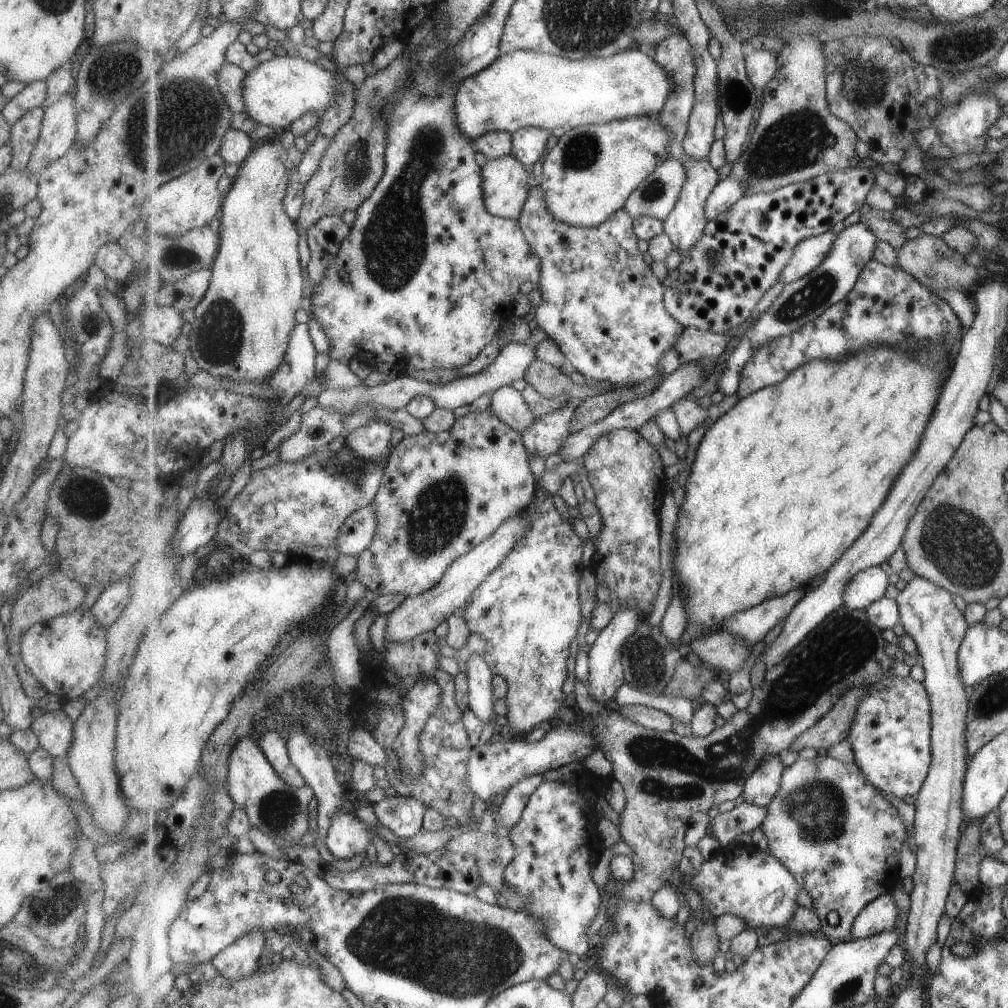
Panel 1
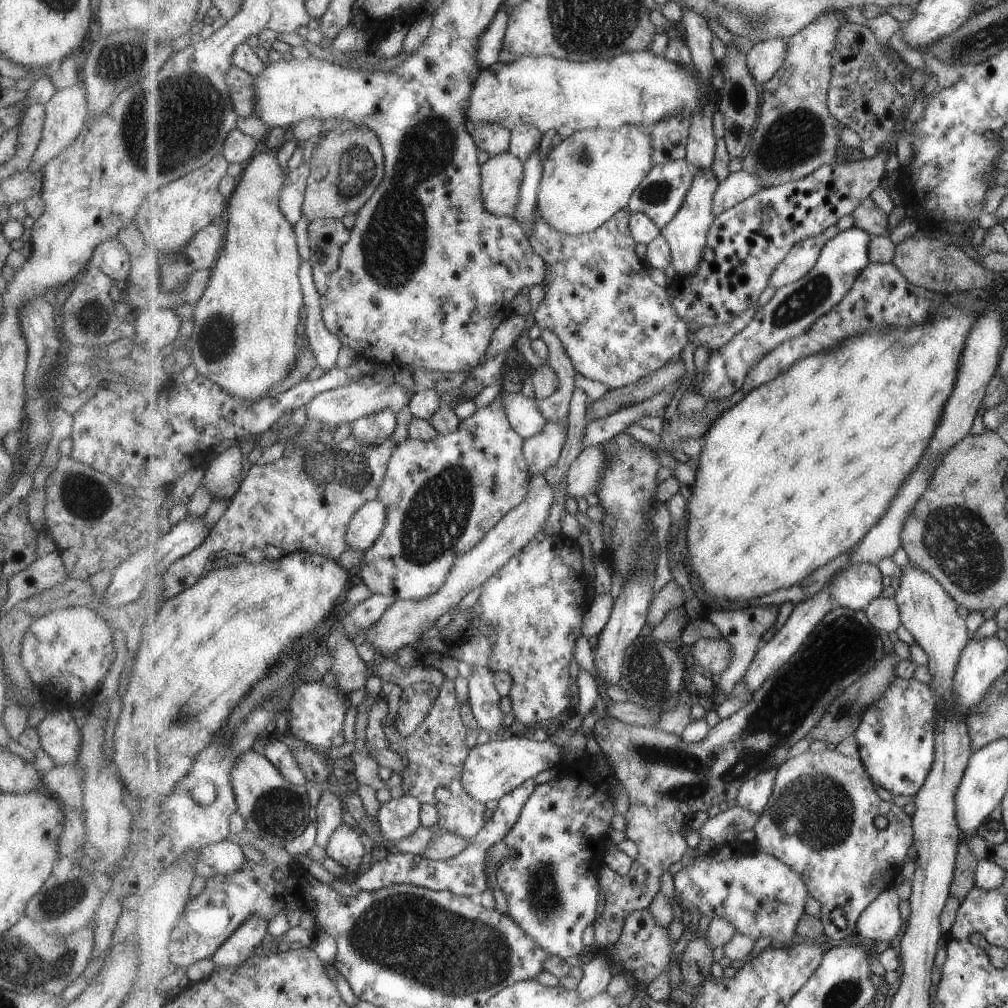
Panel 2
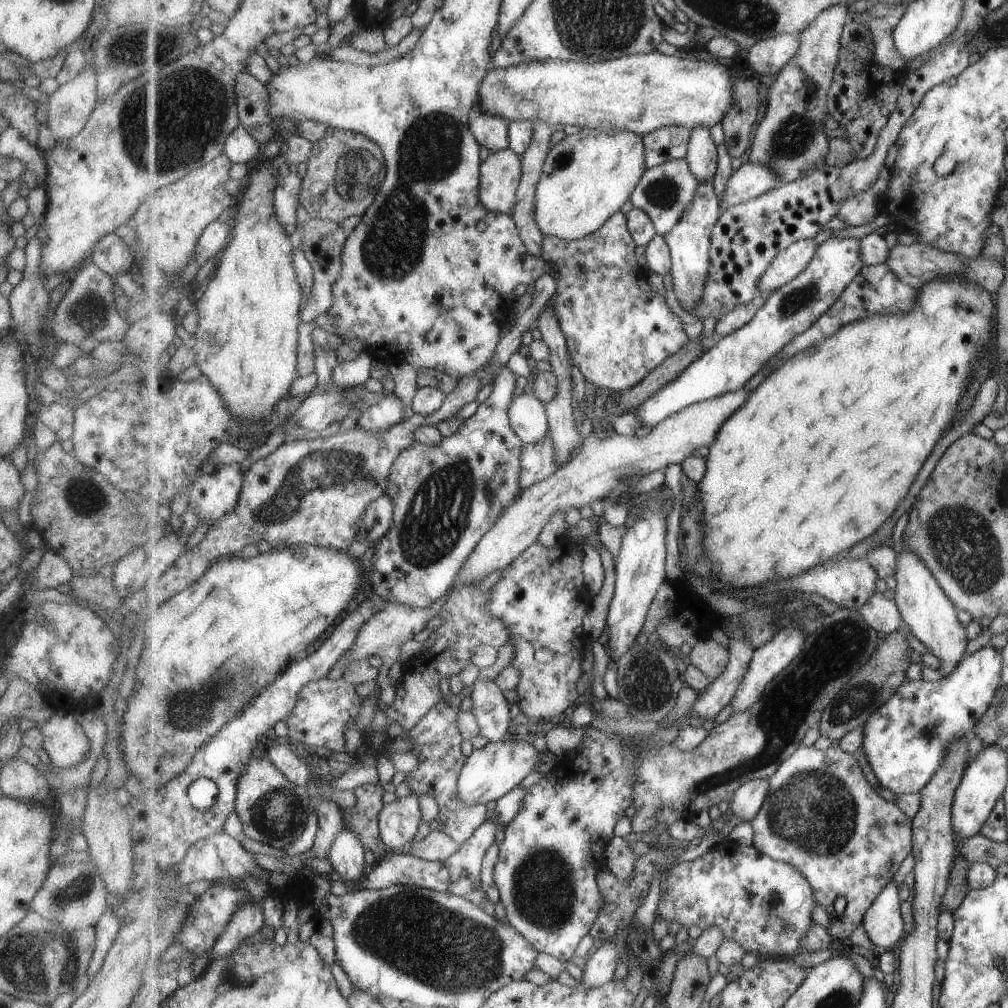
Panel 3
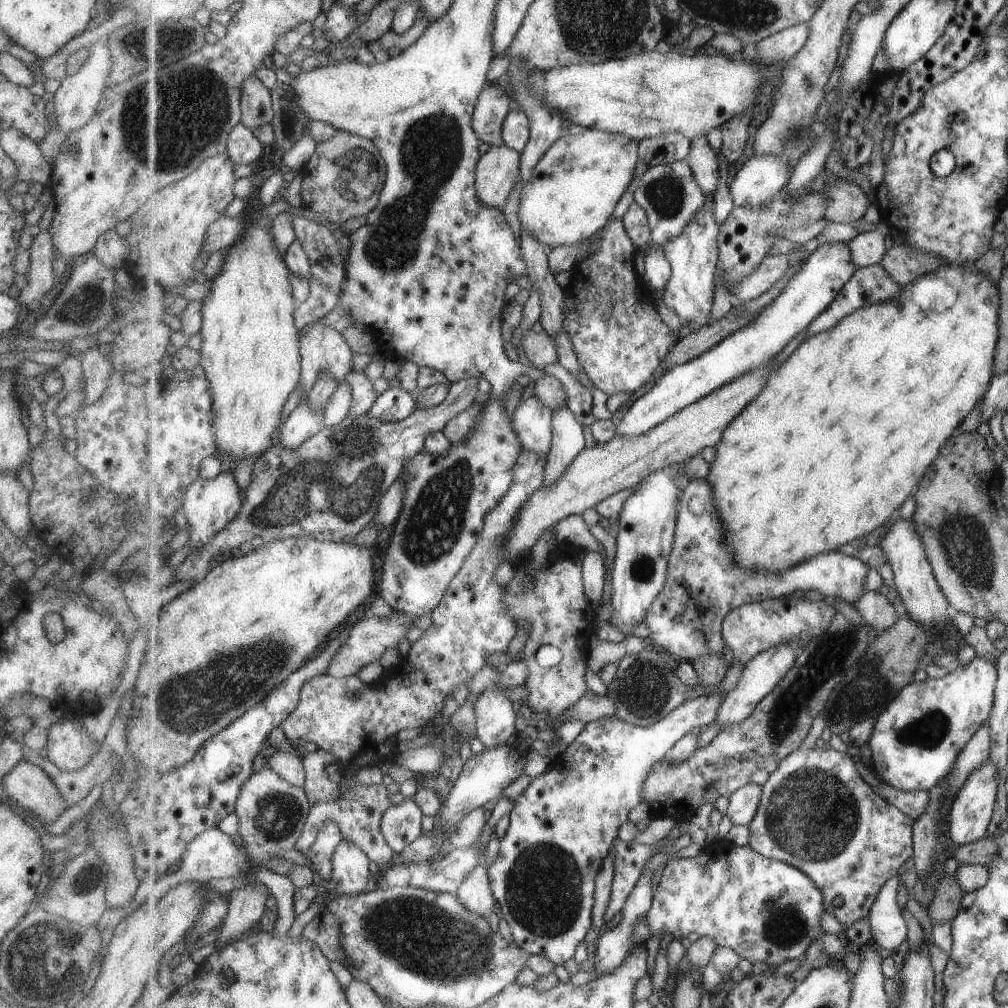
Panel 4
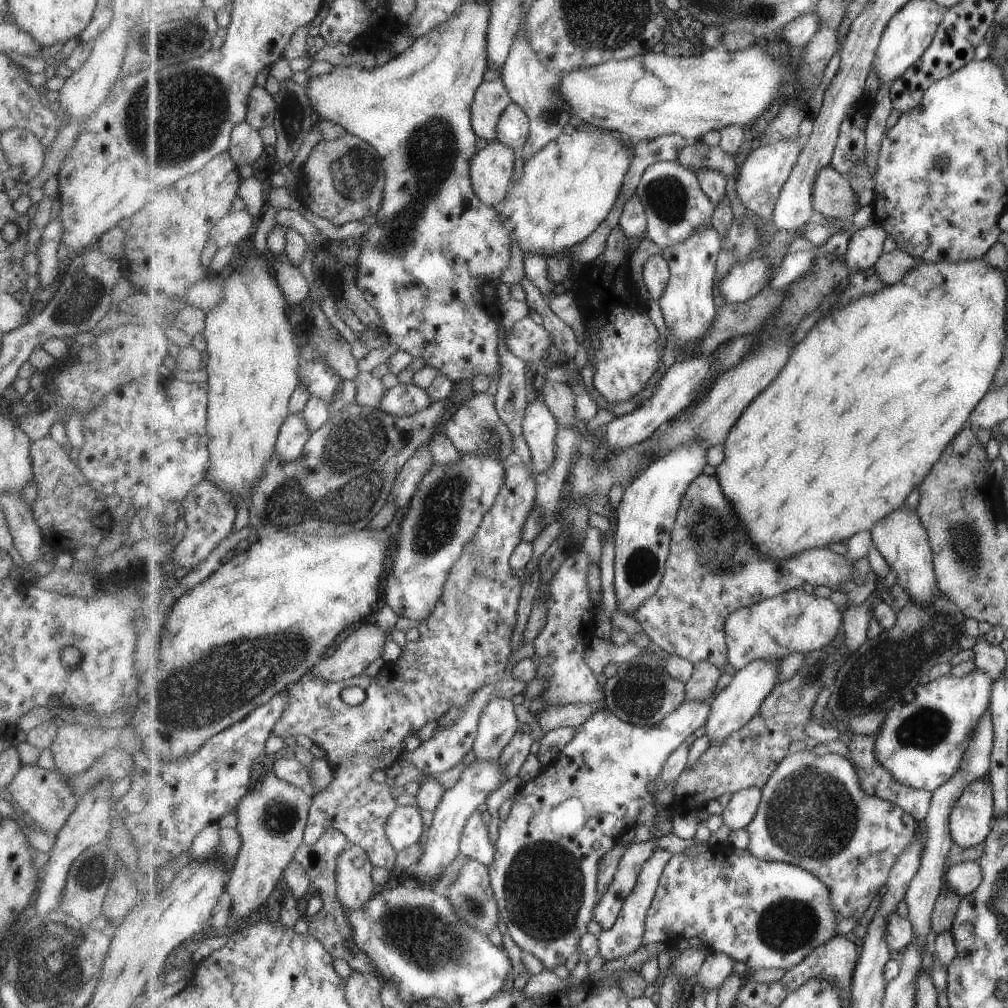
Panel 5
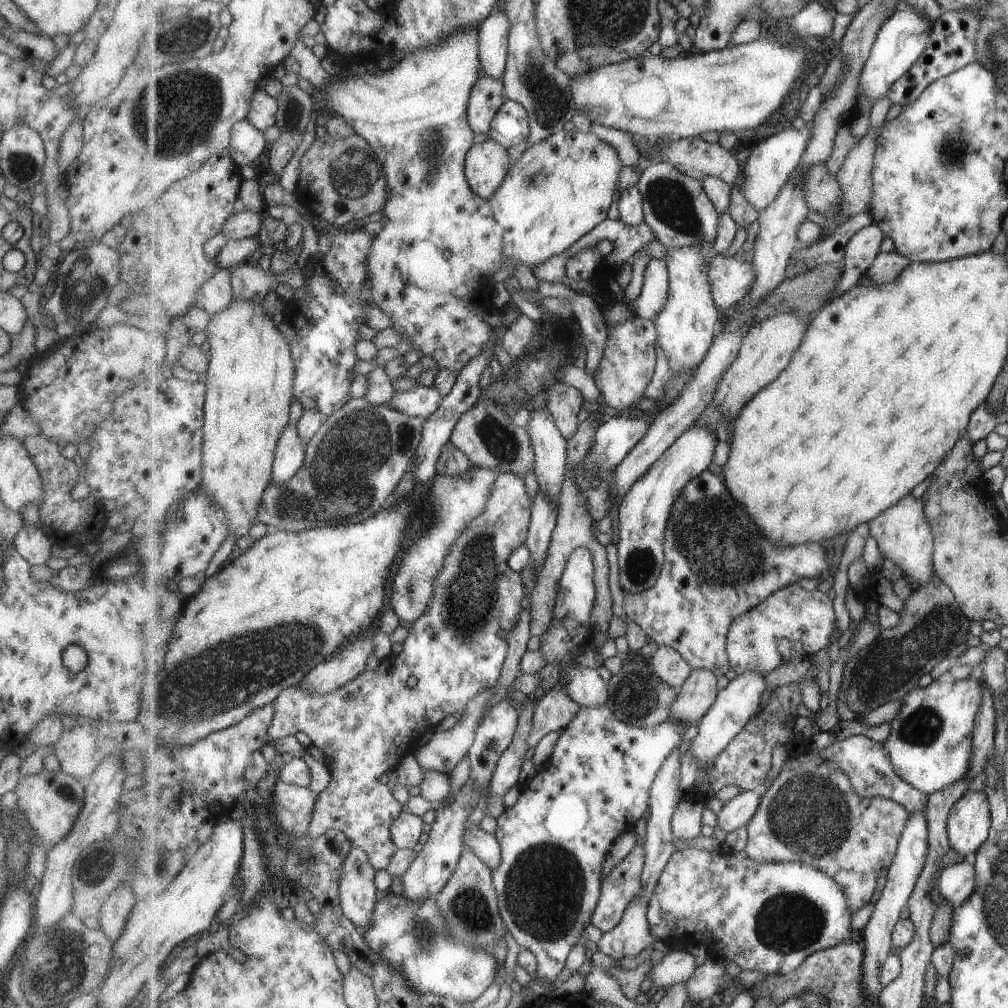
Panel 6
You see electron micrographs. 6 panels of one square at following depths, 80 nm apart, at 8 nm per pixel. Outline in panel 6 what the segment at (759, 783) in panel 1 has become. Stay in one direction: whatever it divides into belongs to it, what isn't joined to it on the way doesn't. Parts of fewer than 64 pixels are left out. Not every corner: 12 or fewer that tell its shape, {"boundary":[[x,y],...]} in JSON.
{"boundary":[[743,791],[718,812],[727,834],[750,824],[762,796]]}

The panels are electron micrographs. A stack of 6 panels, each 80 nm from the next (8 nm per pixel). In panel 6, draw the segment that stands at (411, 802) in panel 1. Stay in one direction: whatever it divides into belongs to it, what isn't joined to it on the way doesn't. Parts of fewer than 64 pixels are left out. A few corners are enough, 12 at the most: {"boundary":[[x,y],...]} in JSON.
{"boundary":[[406,808],[391,828],[399,849],[414,849],[428,827]]}

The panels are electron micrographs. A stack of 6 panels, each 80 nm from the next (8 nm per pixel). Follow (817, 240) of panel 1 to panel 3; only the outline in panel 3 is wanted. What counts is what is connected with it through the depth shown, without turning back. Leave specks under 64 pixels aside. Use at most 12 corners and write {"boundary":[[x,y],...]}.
{"boundary":[[803,239],[762,274],[759,292],[778,291],[810,265],[820,246]]}

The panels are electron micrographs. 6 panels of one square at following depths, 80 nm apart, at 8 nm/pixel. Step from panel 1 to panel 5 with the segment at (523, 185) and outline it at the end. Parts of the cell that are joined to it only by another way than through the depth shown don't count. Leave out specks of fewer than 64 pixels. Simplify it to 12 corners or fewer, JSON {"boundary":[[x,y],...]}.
{"boundary":[[491,140],[471,160],[472,185],[498,206],[516,151]]}

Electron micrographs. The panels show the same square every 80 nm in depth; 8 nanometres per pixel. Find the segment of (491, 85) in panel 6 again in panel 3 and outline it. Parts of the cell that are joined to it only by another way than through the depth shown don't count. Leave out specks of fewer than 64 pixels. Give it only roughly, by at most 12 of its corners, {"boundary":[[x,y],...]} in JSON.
{"boundary":[[479,107],[470,127],[494,153],[510,148],[510,124]]}

